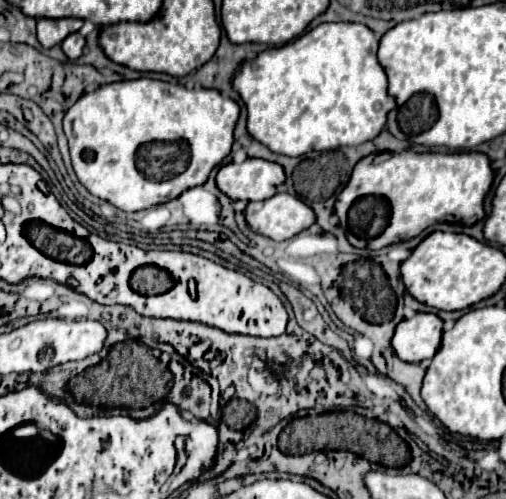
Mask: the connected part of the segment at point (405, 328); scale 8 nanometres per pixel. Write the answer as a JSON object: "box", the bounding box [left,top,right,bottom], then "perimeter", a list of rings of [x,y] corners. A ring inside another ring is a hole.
{"box":[393,312,443,362],"perimeter":[[[417,312],[413,318],[401,320],[393,334],[393,350],[405,362],[421,362],[433,358],[443,334],[443,322],[435,314]]]}

